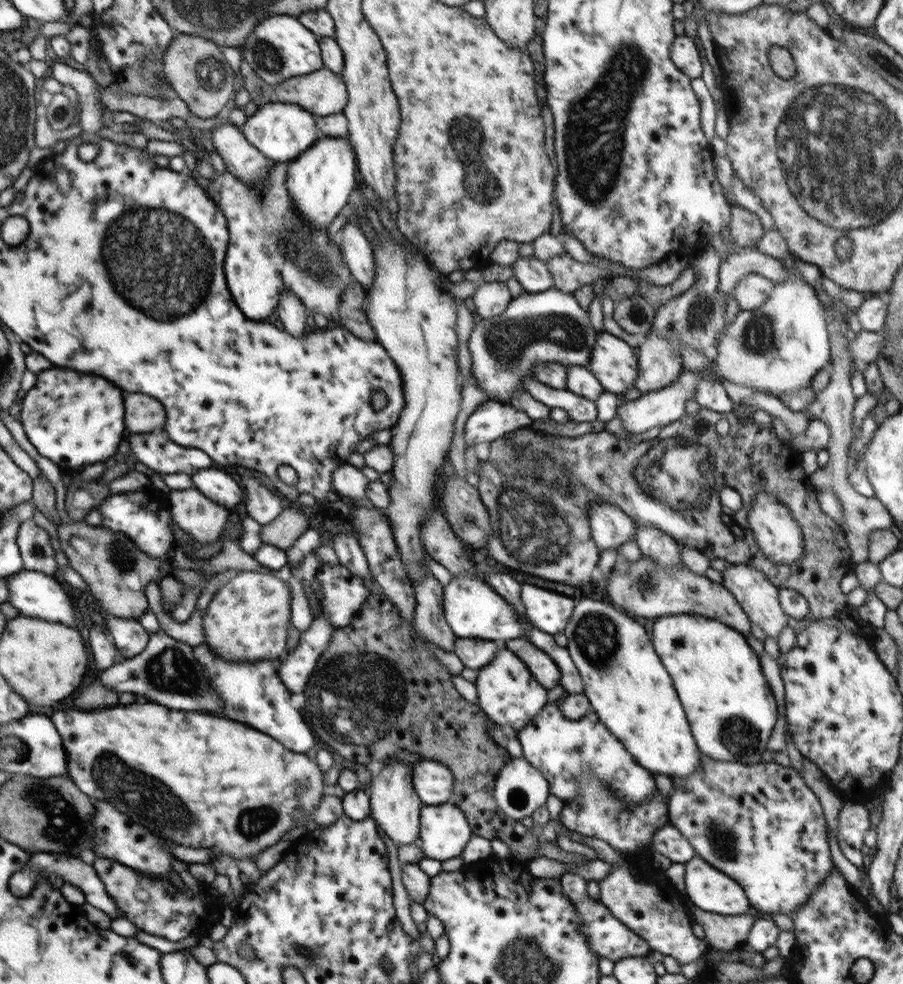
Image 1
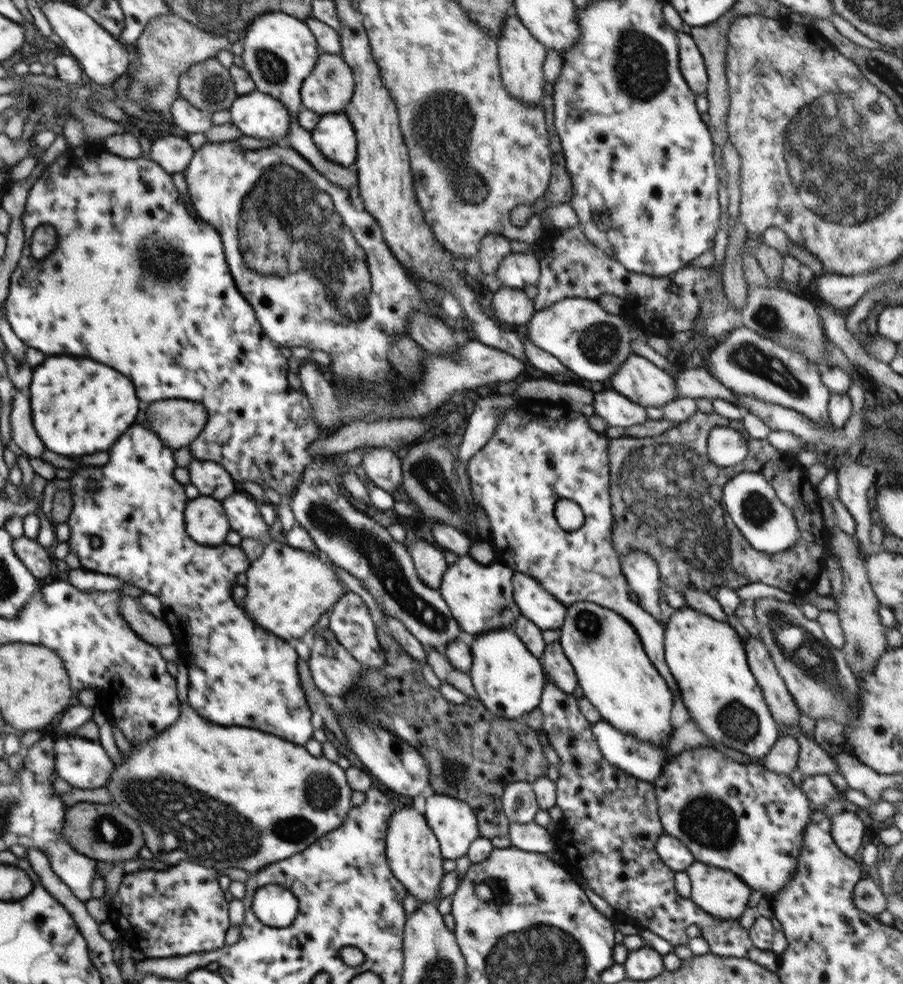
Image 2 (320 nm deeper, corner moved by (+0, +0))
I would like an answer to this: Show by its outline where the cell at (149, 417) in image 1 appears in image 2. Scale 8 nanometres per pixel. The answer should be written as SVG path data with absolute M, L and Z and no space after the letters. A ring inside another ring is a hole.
M181 399L150 403L146 416L146 426L174 450L188 447L208 421L208 412L202 404Z

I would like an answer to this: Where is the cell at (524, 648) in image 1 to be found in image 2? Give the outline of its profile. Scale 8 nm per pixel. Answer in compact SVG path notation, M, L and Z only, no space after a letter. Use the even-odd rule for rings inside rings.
M559 641L547 644L542 660L544 672L550 681L555 682L560 690L568 694L578 694L580 686L571 662L564 654Z

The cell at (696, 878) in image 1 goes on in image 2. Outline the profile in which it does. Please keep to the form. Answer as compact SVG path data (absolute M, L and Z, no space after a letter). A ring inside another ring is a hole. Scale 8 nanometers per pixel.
M698 861L685 872L692 884L691 900L704 912L724 920L740 919L752 890L737 874Z

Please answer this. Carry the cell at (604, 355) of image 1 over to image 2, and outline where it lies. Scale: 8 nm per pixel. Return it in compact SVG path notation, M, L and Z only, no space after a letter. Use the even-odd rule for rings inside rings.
M632 354L610 378L612 388L642 407L662 407L678 398L675 378L646 358Z

